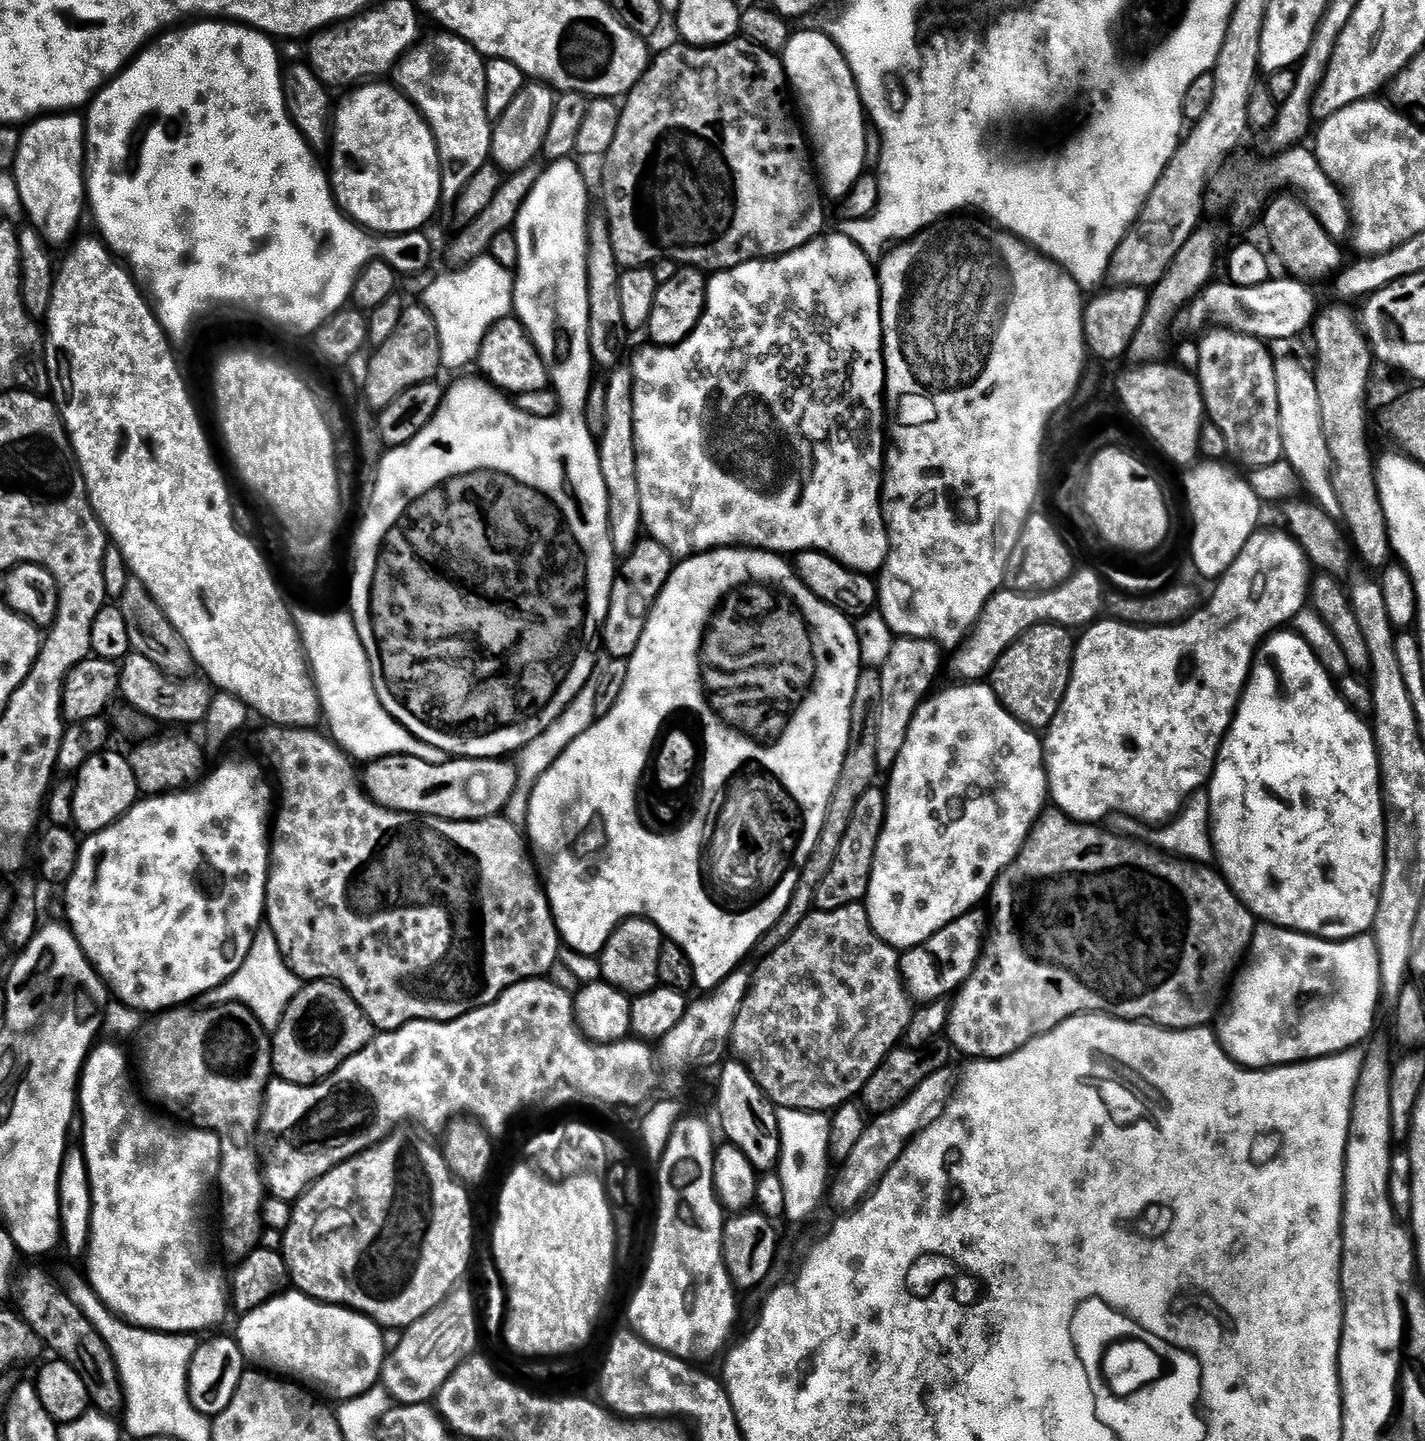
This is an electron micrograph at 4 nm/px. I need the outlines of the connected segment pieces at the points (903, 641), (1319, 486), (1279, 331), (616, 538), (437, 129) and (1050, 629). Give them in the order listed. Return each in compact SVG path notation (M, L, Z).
M909 636L893 639L890 654L879 669L880 694L878 707L874 712L876 762L881 769L891 769L893 762L898 758L902 750L902 742L906 742L912 715L924 703L926 695L931 691L929 688L932 679L940 670L940 652L942 652L941 645L935 640L923 640Z
M1296 356L1275 357L1274 378L1278 384L1280 429L1284 439L1284 459L1300 476L1303 487L1312 491L1311 499L1329 514L1339 513L1340 503L1332 485L1330 446L1322 426L1322 406L1318 403L1318 386L1313 369Z
M1288 276L1282 278L1269 278L1262 284L1250 287L1240 287L1231 282L1214 282L1207 286L1201 293L1201 296L1194 300L1189 307L1186 320L1196 328L1203 329L1204 325L1210 318L1214 316L1217 323L1223 324L1227 328L1232 328L1236 332L1242 333L1244 336L1258 337L1265 342L1273 342L1272 340L1286 340L1298 335L1308 324L1311 325L1318 312L1313 294L1307 289L1309 288L1303 281Z
M620 366L607 377L606 428L598 440L599 469L608 496L608 528L612 548L623 558L635 546L642 532L641 506L636 482L636 441L633 434L632 371Z
M436 30L433 36L425 35L412 45L394 69L394 83L408 101L424 115L425 122L432 127L436 149L440 155L440 171L471 174L482 170L492 154L492 130L494 120L486 110L486 60L462 38L450 32Z
M1039 624L1015 640L1000 656L988 678L1012 716L1033 731L1045 731L1060 709L1060 693L1067 687L1075 652L1073 633L1060 624Z

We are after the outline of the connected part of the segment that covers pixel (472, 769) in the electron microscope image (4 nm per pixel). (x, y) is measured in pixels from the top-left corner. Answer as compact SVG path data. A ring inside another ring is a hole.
M382 756L378 760L371 761L372 781L369 782L367 791L373 802L395 812L409 812L415 816L437 816L447 820L485 820L488 816L501 815L508 807L508 799L517 789L518 770L510 762L506 758L494 760L445 758L440 764L435 764L422 762L422 758L413 756Z

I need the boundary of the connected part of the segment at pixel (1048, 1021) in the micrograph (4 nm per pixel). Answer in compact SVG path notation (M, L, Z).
M1059 810L1051 811L1045 811L1035 821L1028 840L1012 863L1012 876L1016 876L1016 872L1020 872L1020 876L1028 872L1028 876L1044 876L1044 884L1020 884L1020 892L1012 892L1012 884L1008 884L1008 924L1000 924L1000 936L992 940L992 948L983 949L983 955L979 958L980 972L975 972L976 977L963 981L955 993L952 1013L949 1016L947 1013L946 1036L951 1047L972 1056L968 1058L1000 1060L1017 1052L1023 1044L1029 1044L1035 1036L1046 1034L1071 1016L1082 1016L1086 1012L1102 1012L1105 1016L1117 1016L1119 1020L1147 1022L1157 1024L1159 1028L1177 1030L1211 1025L1230 981L1237 975L1246 953L1252 947L1252 935L1258 927L1257 917L1237 898L1236 891L1215 867L1177 858L1151 843L1143 844L1140 840L1131 840L1128 836L1119 836L1116 832L1100 828L1104 826L1073 820Z

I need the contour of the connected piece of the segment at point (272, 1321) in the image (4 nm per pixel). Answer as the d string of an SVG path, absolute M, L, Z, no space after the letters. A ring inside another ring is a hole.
M288 1290L270 1302L264 1303L257 1310L245 1313L240 1320L234 1337L244 1354L245 1361L256 1363L253 1365L262 1368L271 1368L270 1366L273 1365L289 1372L286 1374L297 1381L320 1384L342 1402L361 1396L381 1381L387 1361L383 1329L375 1320L360 1312L354 1312L340 1305L324 1304L312 1300L302 1292Z

